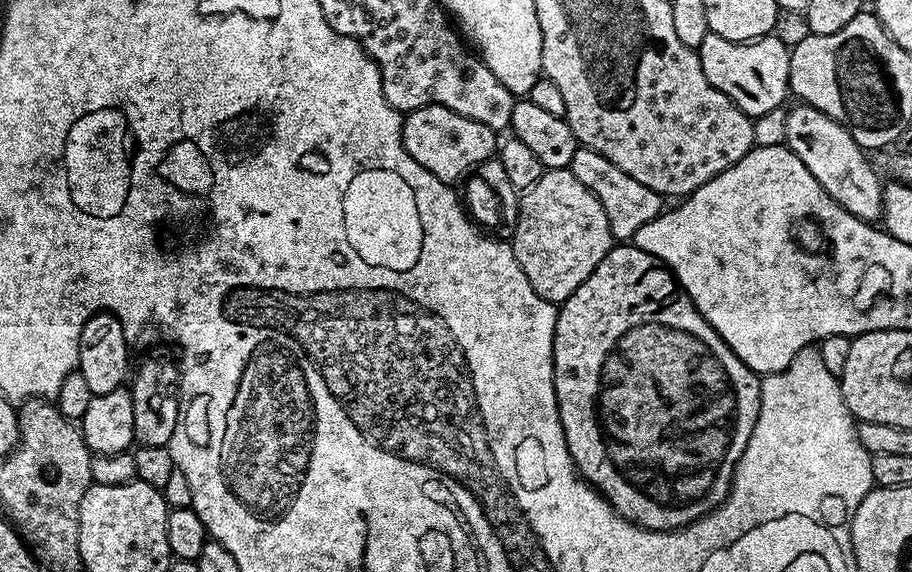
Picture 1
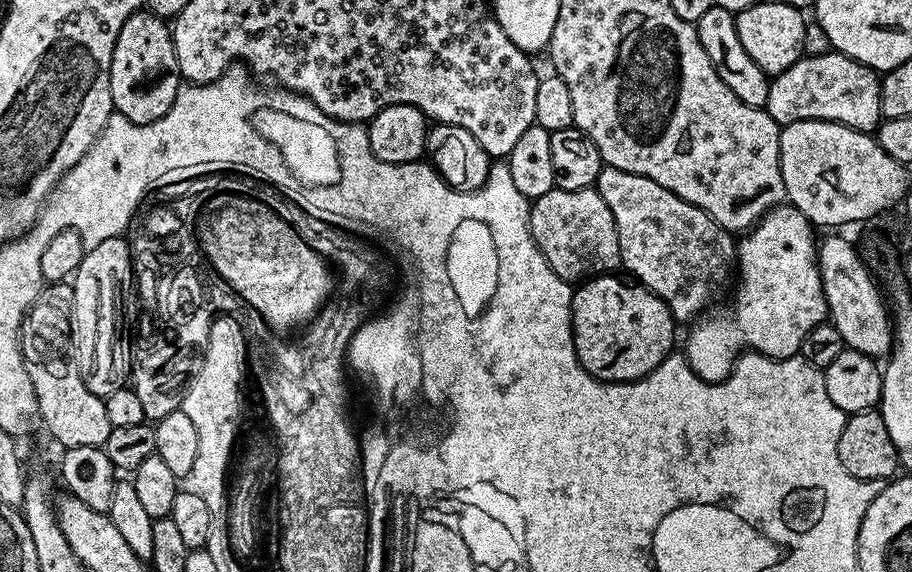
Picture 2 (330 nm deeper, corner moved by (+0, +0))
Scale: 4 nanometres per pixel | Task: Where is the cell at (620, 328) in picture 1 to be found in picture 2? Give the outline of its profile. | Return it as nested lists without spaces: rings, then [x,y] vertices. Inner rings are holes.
[[[593,276],[573,291],[572,337],[580,365],[590,375],[611,384],[627,384],[653,372],[673,351],[678,324],[662,298],[639,282],[627,284],[618,277]]]

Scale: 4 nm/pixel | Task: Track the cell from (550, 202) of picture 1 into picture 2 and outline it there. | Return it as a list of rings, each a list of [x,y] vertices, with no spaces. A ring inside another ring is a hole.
[[[595,187],[582,190],[551,188],[549,192],[542,194],[542,198],[531,201],[528,225],[538,250],[542,250],[546,262],[550,262],[550,270],[554,270],[554,274],[558,274],[558,278],[569,282],[580,282],[585,278],[615,273],[621,267],[614,214],[610,214],[610,206],[606,206],[606,202],[602,202]]]

